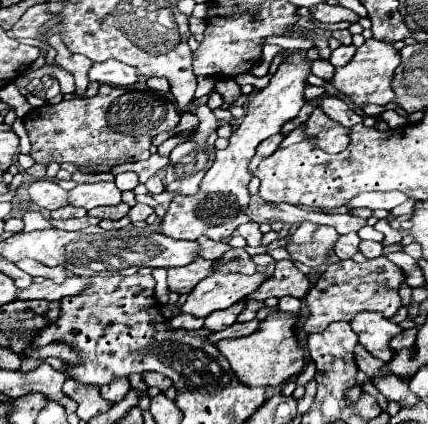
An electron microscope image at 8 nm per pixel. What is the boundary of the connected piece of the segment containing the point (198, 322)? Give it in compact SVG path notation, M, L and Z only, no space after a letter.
M178 314L176 318L170 320L168 330L180 330L180 328L182 330L200 330L202 324L204 324L202 318L194 318L190 314Z

